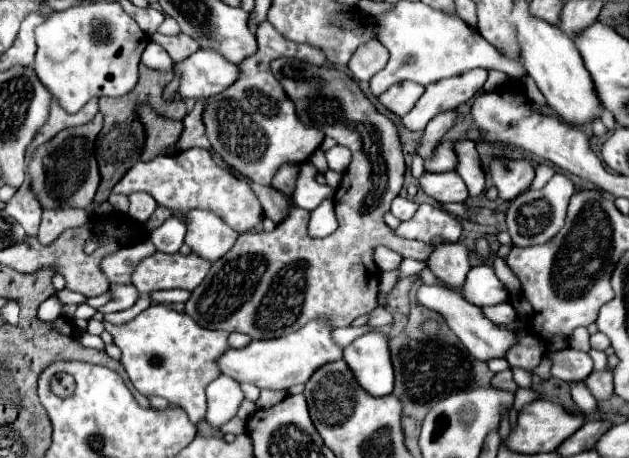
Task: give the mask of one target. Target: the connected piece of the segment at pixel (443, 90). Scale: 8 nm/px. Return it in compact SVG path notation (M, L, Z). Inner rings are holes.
M472 69L468 73L430 83L424 95L416 101L416 105L400 119L400 123L410 131L424 131L432 117L442 111L456 109L458 105L472 99L486 83L486 77L488 71Z

